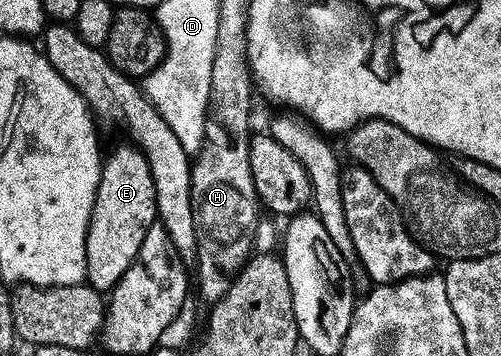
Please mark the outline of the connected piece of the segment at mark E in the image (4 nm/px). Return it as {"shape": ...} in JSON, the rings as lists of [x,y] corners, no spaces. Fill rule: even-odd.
{"shape":[[[127,145],[128,147],[120,147],[112,156],[107,156],[106,162],[102,167],[100,177],[100,188],[98,189],[98,197],[96,198],[96,207],[92,211],[92,224],[88,227],[88,278],[87,286],[101,293],[111,293],[116,290],[117,285],[122,281],[122,277],[126,277],[126,273],[132,270],[136,263],[136,258],[140,255],[142,249],[142,241],[146,241],[146,233],[150,233],[152,227],[157,226],[158,212],[156,209],[156,186],[154,185],[154,177],[150,173],[150,165],[148,158],[140,152],[135,146]]]}

